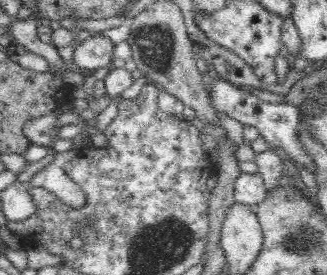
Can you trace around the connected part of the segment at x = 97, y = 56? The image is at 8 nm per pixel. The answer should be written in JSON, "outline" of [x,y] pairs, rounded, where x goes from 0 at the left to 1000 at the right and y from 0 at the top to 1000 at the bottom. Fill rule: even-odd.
{"outline":[[[284,124],[260,153],[232,167],[223,225],[242,251],[272,251],[275,258],[327,244],[346,233],[346,182],[355,160],[339,138],[315,127]]]}

